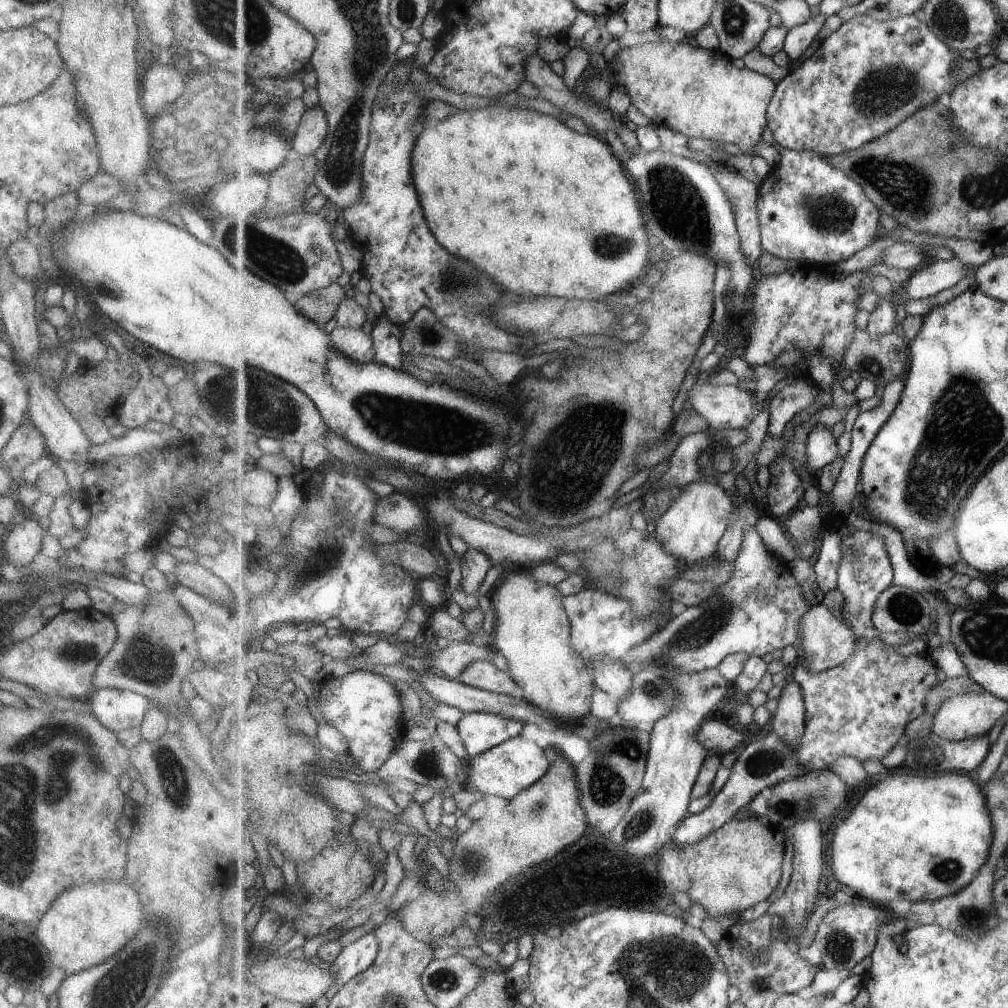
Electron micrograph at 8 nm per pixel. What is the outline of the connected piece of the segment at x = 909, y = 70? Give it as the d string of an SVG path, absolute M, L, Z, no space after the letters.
M919 14L885 22L868 16L855 16L821 40L813 59L789 70L778 82L768 109L768 128L783 149L815 151L827 157L861 148L896 129L925 105L948 100L961 84L956 80L953 65L962 59L955 56L949 47Z

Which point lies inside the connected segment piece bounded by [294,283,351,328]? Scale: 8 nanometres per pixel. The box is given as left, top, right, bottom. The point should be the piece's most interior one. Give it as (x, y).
(321, 306)

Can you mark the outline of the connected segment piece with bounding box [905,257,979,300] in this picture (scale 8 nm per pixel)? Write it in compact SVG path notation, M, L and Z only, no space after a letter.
M957 257L948 261L939 259L912 272L905 292L909 298L923 300L923 298L939 294L941 290L953 288L963 278L967 278L971 272L974 272L976 276L978 268L963 264Z

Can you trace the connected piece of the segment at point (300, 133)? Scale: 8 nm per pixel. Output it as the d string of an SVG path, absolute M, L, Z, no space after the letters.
M321 104L317 108L309 109L292 140L293 156L301 158L314 155L324 143L328 130L327 115Z

